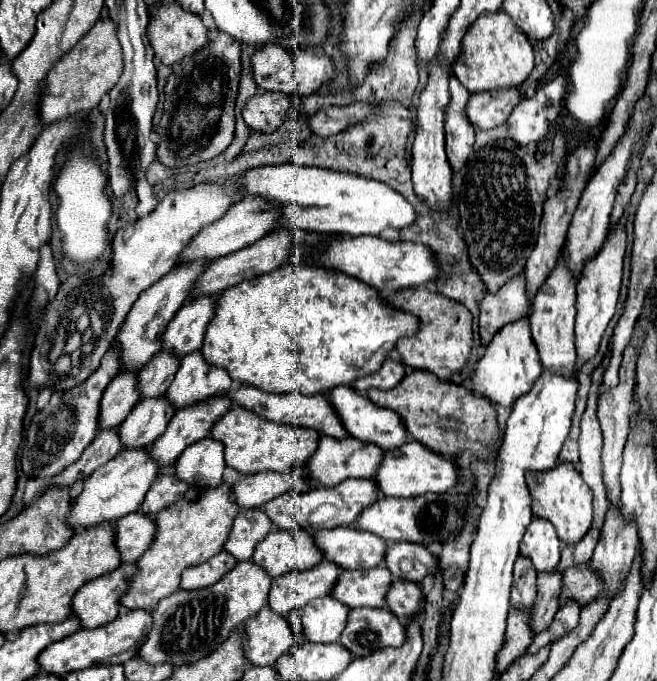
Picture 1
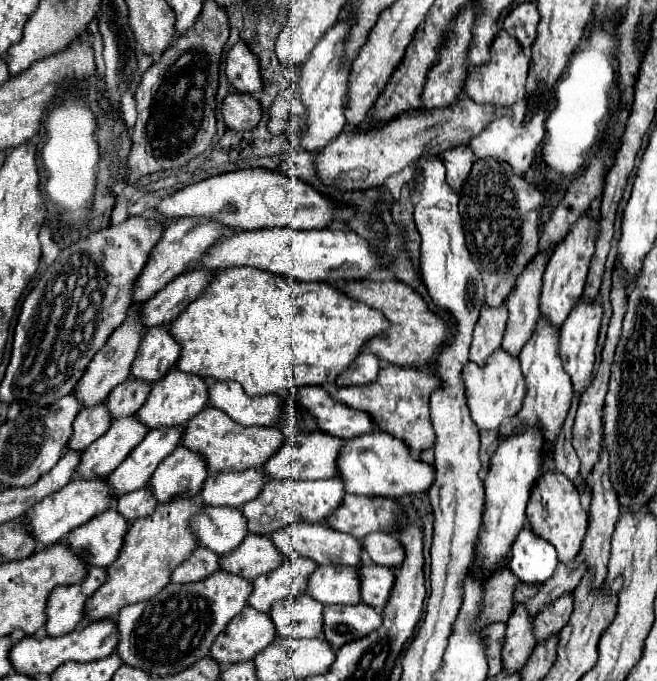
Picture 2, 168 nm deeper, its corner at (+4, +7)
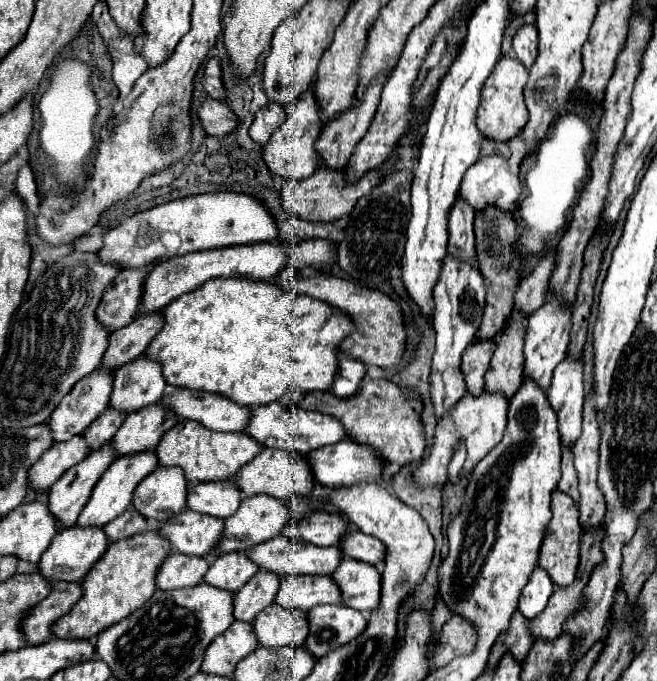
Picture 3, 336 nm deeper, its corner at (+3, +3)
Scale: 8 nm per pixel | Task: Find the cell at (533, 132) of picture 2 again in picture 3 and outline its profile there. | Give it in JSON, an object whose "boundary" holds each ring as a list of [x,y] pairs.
{"boundary":[[[489,156],[475,162],[459,188],[459,198],[475,212],[495,206],[501,212],[511,212],[521,194],[521,180],[509,172],[509,164],[501,156]]]}

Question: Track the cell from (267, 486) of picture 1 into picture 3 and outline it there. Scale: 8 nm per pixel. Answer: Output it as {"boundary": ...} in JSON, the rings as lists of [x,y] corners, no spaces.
{"boundary":[[[197,482],[187,488],[187,508],[213,518],[229,518],[241,504],[241,492],[229,482]]]}

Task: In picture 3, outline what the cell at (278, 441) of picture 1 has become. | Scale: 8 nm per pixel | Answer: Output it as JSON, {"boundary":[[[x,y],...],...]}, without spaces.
{"boundary":[[[177,422],[175,428],[169,428],[155,448],[159,466],[179,466],[185,472],[187,482],[213,482],[231,478],[241,466],[255,458],[261,446],[245,434],[233,432],[213,432],[203,428],[197,422]]]}

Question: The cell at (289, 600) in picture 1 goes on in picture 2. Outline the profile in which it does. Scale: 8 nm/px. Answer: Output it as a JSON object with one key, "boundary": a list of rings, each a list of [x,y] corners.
{"boundary":[[[284,560],[274,572],[258,576],[254,580],[254,592],[248,604],[258,612],[268,612],[276,600],[284,600],[294,594],[304,594],[308,590],[308,576],[318,568],[312,560]]]}

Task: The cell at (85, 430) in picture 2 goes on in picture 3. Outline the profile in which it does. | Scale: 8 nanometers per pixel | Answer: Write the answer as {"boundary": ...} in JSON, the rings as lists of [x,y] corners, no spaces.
{"boundary":[[[73,436],[67,442],[53,444],[53,448],[49,448],[49,452],[45,452],[45,456],[41,456],[41,460],[29,470],[29,490],[33,494],[45,494],[65,470],[87,458],[87,454],[89,450],[83,436]]]}

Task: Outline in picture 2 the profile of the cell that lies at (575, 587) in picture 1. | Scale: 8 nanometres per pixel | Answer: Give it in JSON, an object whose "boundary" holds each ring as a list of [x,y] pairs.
{"boundary":[[[568,592],[546,604],[544,610],[540,610],[540,614],[534,618],[534,634],[538,642],[564,628],[564,624],[572,614],[572,604],[574,604],[574,594]]]}

